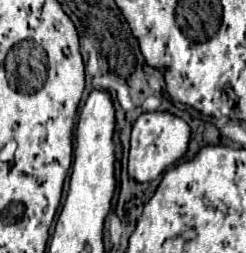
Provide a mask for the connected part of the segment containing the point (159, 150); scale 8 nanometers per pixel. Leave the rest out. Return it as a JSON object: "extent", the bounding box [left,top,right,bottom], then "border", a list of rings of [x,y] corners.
{"extent":[128,112,190,182],"border":[[[144,112],[132,126],[128,176],[136,182],[156,180],[166,168],[176,164],[186,152],[190,142],[190,126],[170,112]]]}

